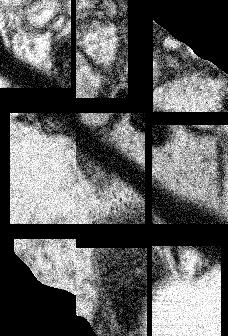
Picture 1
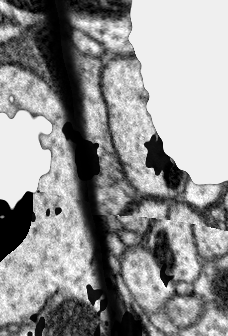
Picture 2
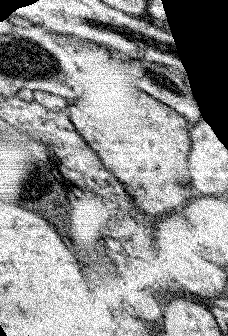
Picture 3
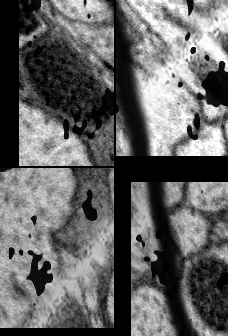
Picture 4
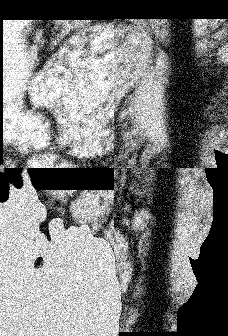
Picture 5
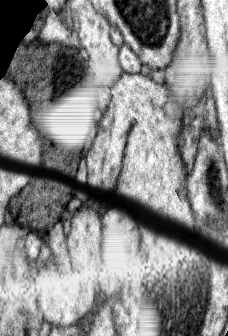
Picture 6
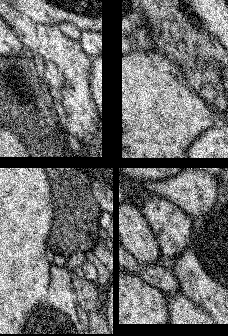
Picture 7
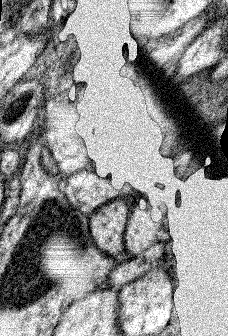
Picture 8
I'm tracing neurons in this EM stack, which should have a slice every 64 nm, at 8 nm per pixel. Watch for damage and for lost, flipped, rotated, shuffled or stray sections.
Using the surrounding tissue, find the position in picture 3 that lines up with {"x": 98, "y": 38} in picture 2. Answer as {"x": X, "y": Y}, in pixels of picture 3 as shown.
{"x": 57, "y": 91}

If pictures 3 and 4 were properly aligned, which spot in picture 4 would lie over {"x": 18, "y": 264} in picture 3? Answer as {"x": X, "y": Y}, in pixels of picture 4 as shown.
{"x": 11, "y": 178}

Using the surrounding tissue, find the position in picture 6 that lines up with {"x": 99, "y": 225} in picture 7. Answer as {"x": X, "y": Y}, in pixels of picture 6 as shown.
{"x": 62, "y": 205}

